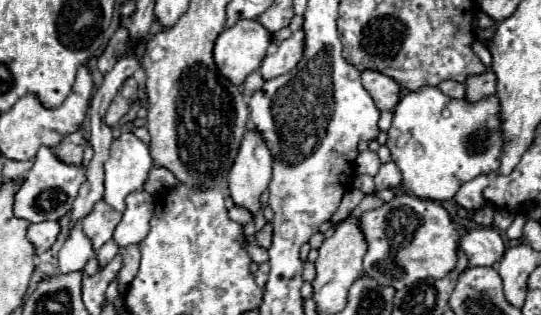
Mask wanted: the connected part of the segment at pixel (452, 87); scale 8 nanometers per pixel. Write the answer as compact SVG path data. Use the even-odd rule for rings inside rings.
M442 81L438 85L438 89L448 95L450 99L462 99L464 97L464 85L462 83L456 83L456 81Z

